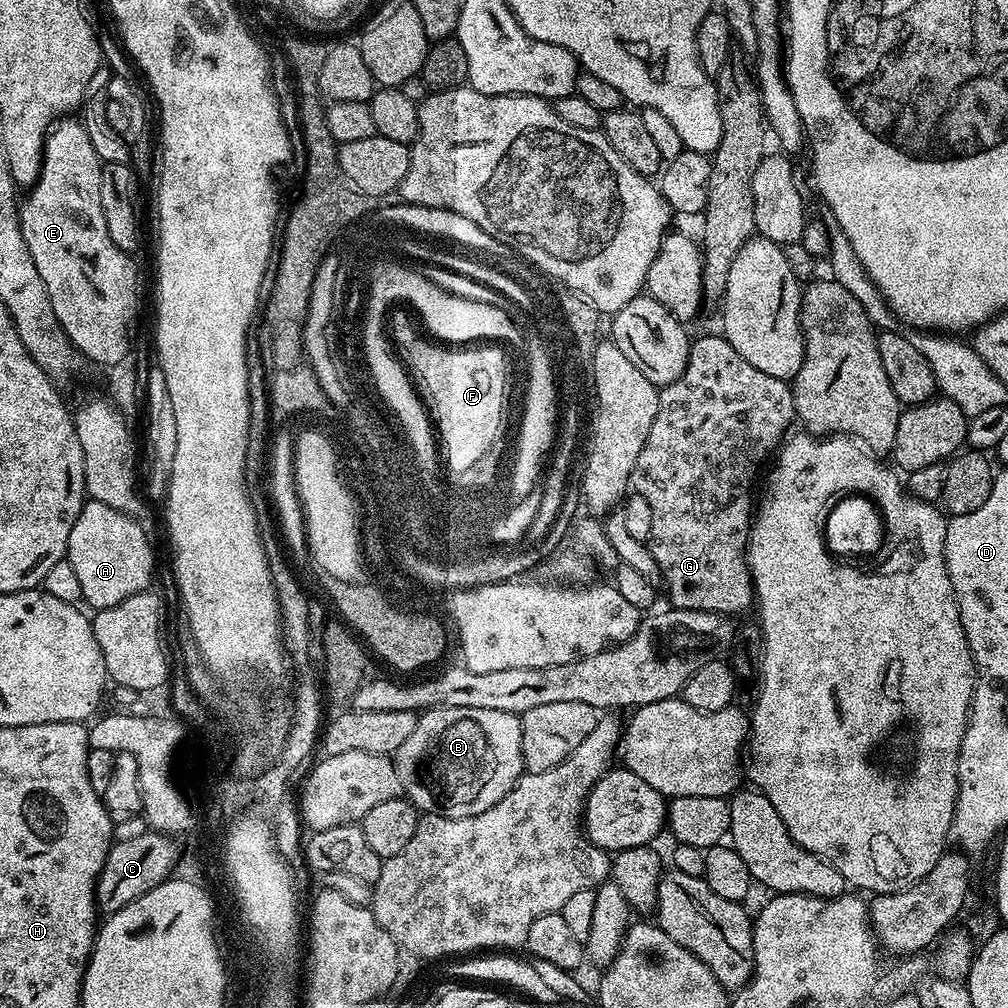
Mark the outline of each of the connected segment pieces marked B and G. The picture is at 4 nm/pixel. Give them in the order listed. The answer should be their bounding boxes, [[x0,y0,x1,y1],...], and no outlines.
[[394,708,525,818],[631,335,797,618]]

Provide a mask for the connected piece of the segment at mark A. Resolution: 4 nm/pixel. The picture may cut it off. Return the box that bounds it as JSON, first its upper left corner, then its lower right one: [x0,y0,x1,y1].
[66,499,158,610]

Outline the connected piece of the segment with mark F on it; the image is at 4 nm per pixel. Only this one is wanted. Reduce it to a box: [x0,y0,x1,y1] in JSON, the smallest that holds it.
[390,316,506,471]

